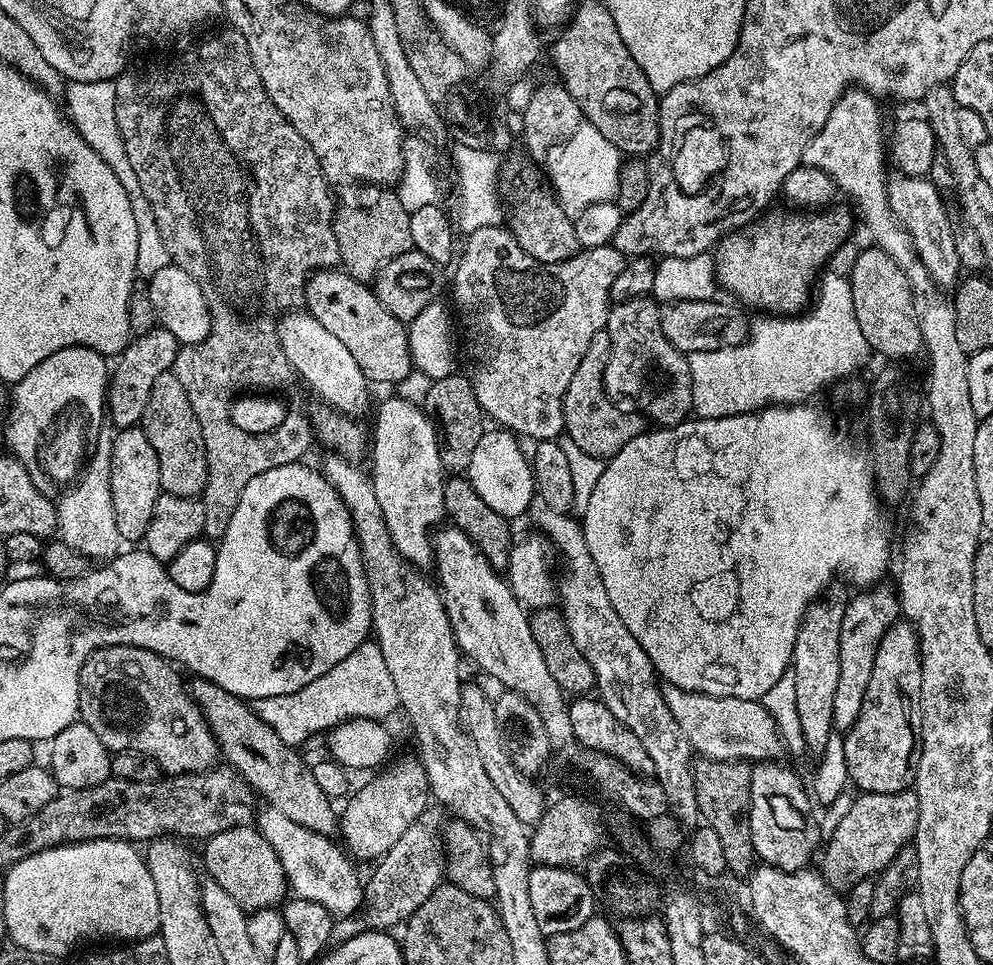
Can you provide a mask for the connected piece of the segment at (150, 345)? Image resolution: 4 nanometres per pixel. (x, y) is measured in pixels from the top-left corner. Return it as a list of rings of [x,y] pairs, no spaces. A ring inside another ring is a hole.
[[[159,326],[142,333],[137,340],[136,337],[129,339],[128,345],[115,361],[114,375],[108,389],[109,406],[106,412],[109,417],[112,415],[111,423],[117,429],[134,428],[143,421],[154,382],[158,382],[162,374],[173,371],[180,348],[181,344],[176,341],[174,334]]]

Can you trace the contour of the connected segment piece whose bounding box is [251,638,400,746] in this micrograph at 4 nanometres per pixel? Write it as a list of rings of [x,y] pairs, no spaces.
[[[369,638],[358,646],[358,650],[354,650],[354,654],[322,674],[322,678],[314,678],[310,686],[304,686],[294,694],[258,698],[251,701],[251,706],[258,718],[262,718],[262,722],[266,722],[266,726],[282,738],[282,742],[301,746],[315,732],[327,733],[348,720],[387,721],[387,716],[400,708],[400,699],[394,678],[390,678],[390,670],[386,670],[386,658],[382,658],[379,644]]]

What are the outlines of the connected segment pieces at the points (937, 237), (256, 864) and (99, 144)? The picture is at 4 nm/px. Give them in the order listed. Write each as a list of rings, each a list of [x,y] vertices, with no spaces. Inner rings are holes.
[[[893,175],[888,182],[888,201],[899,218],[901,226],[908,231],[914,242],[922,266],[926,266],[932,275],[932,281],[945,290],[955,289],[962,276],[957,247],[954,244],[954,220],[948,217],[948,208],[944,205],[941,189],[931,179],[922,176]]]
[[[255,827],[231,828],[222,834],[214,834],[203,841],[202,848],[204,864],[208,867],[207,875],[218,882],[226,890],[226,894],[230,894],[230,898],[234,898],[234,902],[238,902],[238,906],[242,906],[245,912],[251,914],[260,908],[274,908],[285,903],[290,887],[284,876],[284,867],[274,846],[270,846],[270,842],[266,842],[266,838]]]
[[[103,80],[102,82],[78,82],[71,81],[64,92],[64,99],[68,102],[70,110],[69,117],[73,122],[73,127],[79,131],[80,137],[98,154],[100,158],[118,177],[125,187],[126,196],[130,199],[130,208],[133,211],[134,222],[137,225],[138,251],[136,261],[137,275],[142,278],[151,278],[158,271],[171,263],[169,251],[166,250],[165,243],[162,242],[161,231],[158,230],[157,222],[154,219],[154,212],[150,207],[150,202],[142,193],[142,186],[138,183],[138,178],[131,169],[130,158],[126,155],[126,146],[121,138],[121,131],[118,128],[116,118],[117,112],[117,88],[115,81]]]

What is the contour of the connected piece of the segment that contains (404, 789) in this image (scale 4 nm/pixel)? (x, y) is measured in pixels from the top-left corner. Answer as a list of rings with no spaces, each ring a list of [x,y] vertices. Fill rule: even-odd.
[[[415,755],[408,756],[405,760],[394,760],[383,770],[377,771],[373,775],[377,776],[369,784],[362,785],[352,797],[349,795],[347,797],[347,800],[349,799],[348,805],[345,806],[344,812],[342,808],[342,819],[338,824],[338,832],[341,837],[344,835],[344,840],[342,839],[343,847],[353,861],[379,861],[381,856],[388,853],[390,846],[394,846],[394,842],[398,842],[398,838],[402,838],[402,834],[406,834],[406,830],[410,830],[410,826],[418,818],[418,814],[422,814],[424,809],[429,807],[430,793],[424,765]]]

